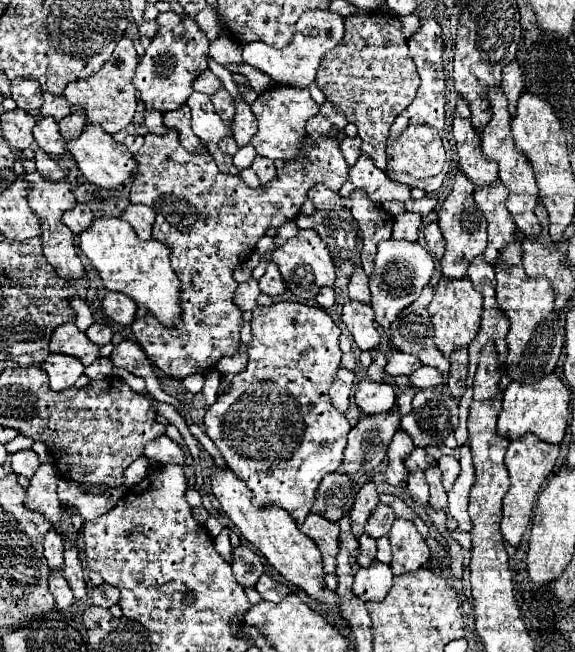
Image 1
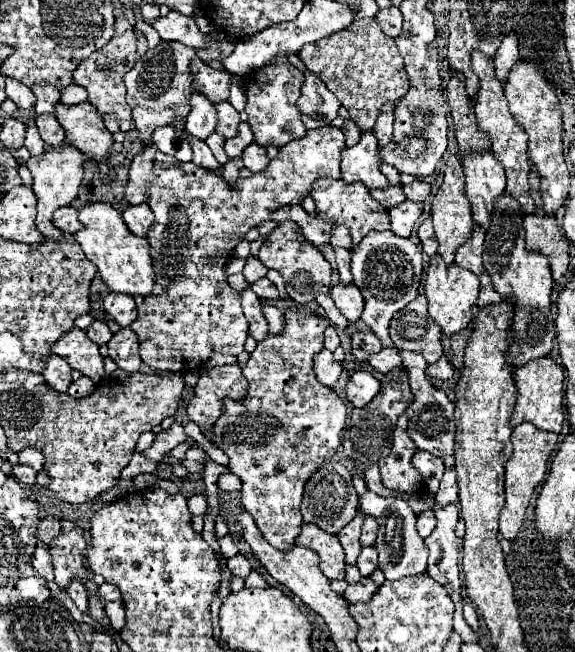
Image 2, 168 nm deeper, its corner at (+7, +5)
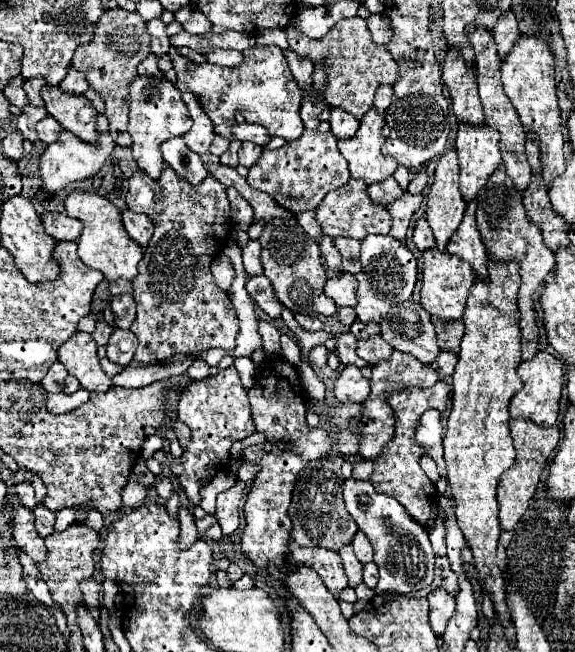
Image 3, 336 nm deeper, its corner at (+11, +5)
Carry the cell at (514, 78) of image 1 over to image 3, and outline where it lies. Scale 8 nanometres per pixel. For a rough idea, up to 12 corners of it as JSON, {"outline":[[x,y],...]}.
{"outline":[[512,10],[492,28],[498,54],[504,58],[518,38],[518,22]]}

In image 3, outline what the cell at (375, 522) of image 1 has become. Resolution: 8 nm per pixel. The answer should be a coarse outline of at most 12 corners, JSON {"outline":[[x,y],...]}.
{"outline":[[356,532],[352,546],[362,564],[372,562],[372,544]]}

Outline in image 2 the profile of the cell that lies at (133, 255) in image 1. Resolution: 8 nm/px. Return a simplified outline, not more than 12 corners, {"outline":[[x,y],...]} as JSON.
{"outline":[[94,202],[74,238],[112,292],[150,296],[148,238]]}

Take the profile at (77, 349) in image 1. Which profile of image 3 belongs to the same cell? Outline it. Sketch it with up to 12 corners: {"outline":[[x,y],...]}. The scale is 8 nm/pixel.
{"outline":[[74,332],[58,360],[88,392],[108,392],[90,334]]}

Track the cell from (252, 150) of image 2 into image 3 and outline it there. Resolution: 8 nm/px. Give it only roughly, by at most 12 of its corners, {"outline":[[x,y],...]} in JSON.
{"outline":[[242,142],[240,164],[250,168],[262,154],[262,146]]}

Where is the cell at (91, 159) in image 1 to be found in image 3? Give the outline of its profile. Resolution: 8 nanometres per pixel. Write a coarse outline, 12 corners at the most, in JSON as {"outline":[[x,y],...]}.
{"outline":[[44,86],[48,114],[96,142],[96,112],[84,94]]}

